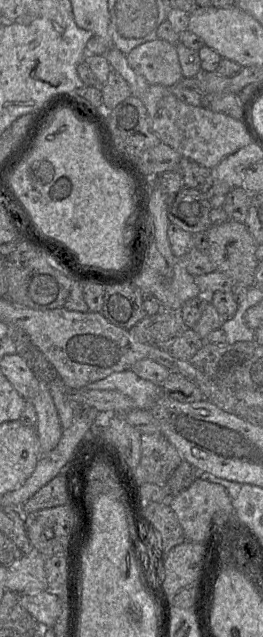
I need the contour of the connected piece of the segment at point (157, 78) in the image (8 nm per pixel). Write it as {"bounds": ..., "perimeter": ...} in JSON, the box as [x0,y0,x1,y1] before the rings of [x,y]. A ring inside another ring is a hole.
{"bounds":[126,38,183,88],"perimeter":[[[157,38],[137,46],[126,57],[149,85],[172,88],[183,79],[176,44]]]}

